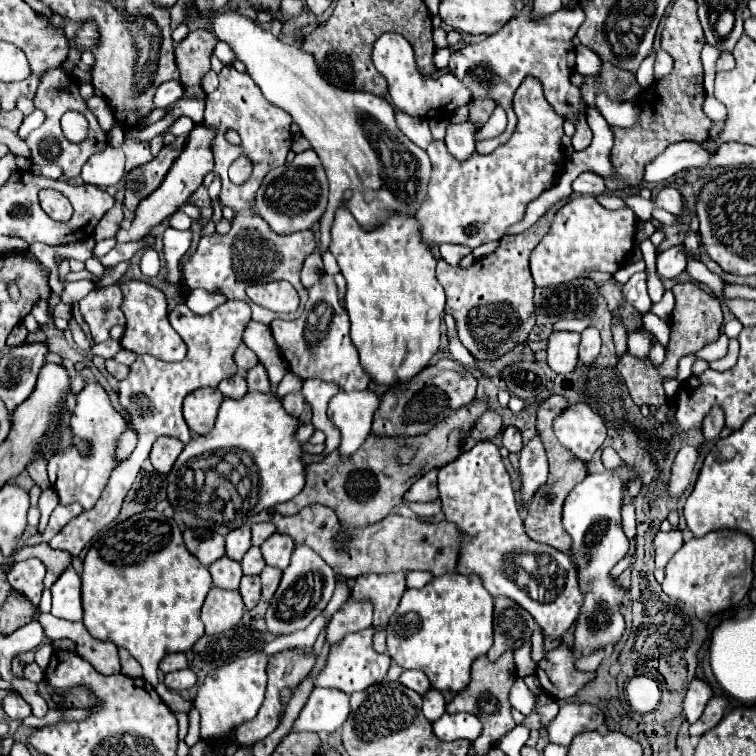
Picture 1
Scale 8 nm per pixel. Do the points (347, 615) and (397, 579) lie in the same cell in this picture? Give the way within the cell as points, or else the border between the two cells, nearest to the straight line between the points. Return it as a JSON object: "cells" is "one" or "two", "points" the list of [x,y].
{"cells":"two","points":[[351,595],[356,600],[359,601],[365,599],[371,600],[371,603],[373,604],[373,625]]}

